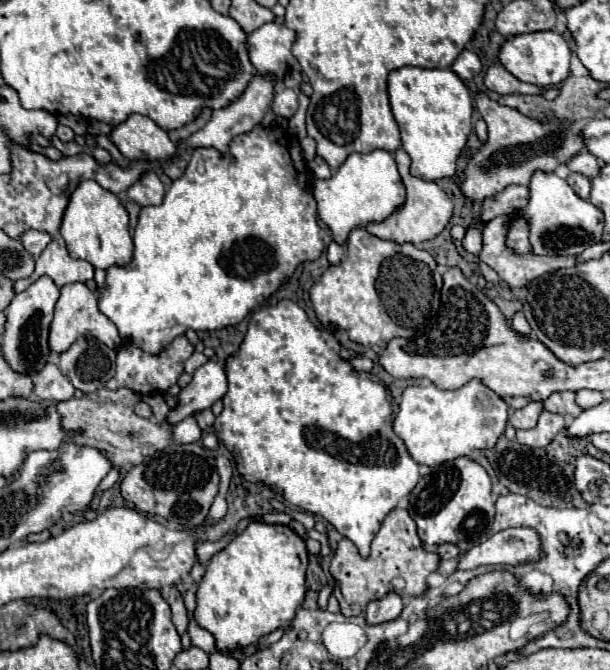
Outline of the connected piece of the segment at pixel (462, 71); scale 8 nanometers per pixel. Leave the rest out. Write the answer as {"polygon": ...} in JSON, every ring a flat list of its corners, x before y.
{"polygon":[[462,50,458,56,456,56,456,60,454,60,454,64,450,66,462,80,470,80,470,78,474,78,480,70,482,70,482,64,480,64,480,58,474,54,474,52,470,52,470,50]]}

